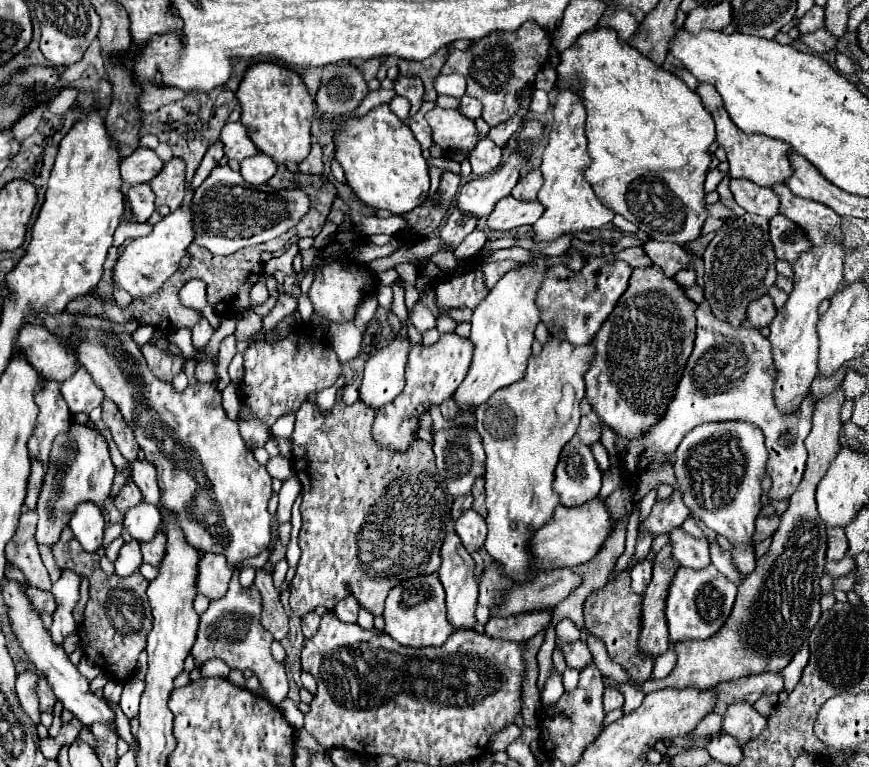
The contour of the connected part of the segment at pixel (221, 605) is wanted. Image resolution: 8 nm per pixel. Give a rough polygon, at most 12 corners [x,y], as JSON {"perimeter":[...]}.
{"perimeter":[[228,592],[200,614],[196,666],[220,658],[250,668],[280,704],[288,696],[284,662],[260,624],[262,596]]}

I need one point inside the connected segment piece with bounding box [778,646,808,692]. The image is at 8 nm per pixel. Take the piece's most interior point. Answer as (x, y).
(791, 674)

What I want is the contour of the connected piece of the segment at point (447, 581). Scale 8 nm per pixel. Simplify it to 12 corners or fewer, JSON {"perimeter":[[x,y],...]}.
{"perimeter":[[456,532],[442,544],[440,582],[448,620],[472,628],[474,560]]}

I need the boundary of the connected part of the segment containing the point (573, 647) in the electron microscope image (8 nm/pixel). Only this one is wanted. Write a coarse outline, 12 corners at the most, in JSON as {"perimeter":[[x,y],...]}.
{"perimeter":[[562,642],[568,668],[594,664],[586,642]]}

